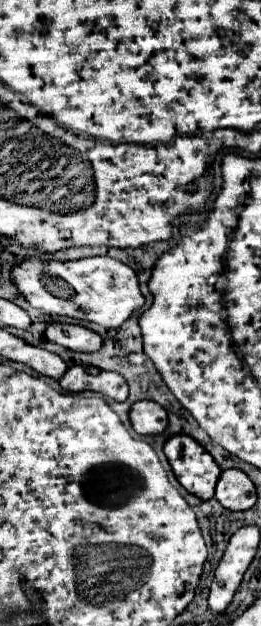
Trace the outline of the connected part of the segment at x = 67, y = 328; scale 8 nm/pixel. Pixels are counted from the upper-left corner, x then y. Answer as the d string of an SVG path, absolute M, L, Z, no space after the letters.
M65 322L49 324L45 336L49 342L61 344L73 352L97 352L103 344L97 332L79 324L65 324Z

